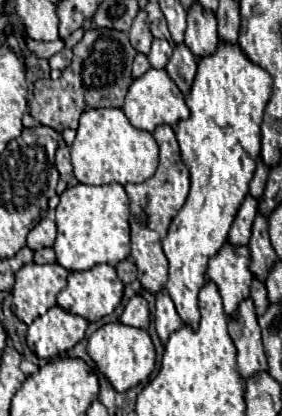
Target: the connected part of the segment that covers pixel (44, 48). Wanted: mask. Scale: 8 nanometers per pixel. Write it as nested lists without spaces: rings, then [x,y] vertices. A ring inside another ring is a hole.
[[[25,35],[25,45],[27,45],[27,49],[29,49],[33,55],[43,57],[43,59],[49,59],[51,55],[55,55],[55,53],[59,53],[59,51],[63,49],[63,41],[61,41],[61,39],[57,39],[57,41],[53,41],[53,43],[37,43],[37,41],[29,39],[27,35]]]

